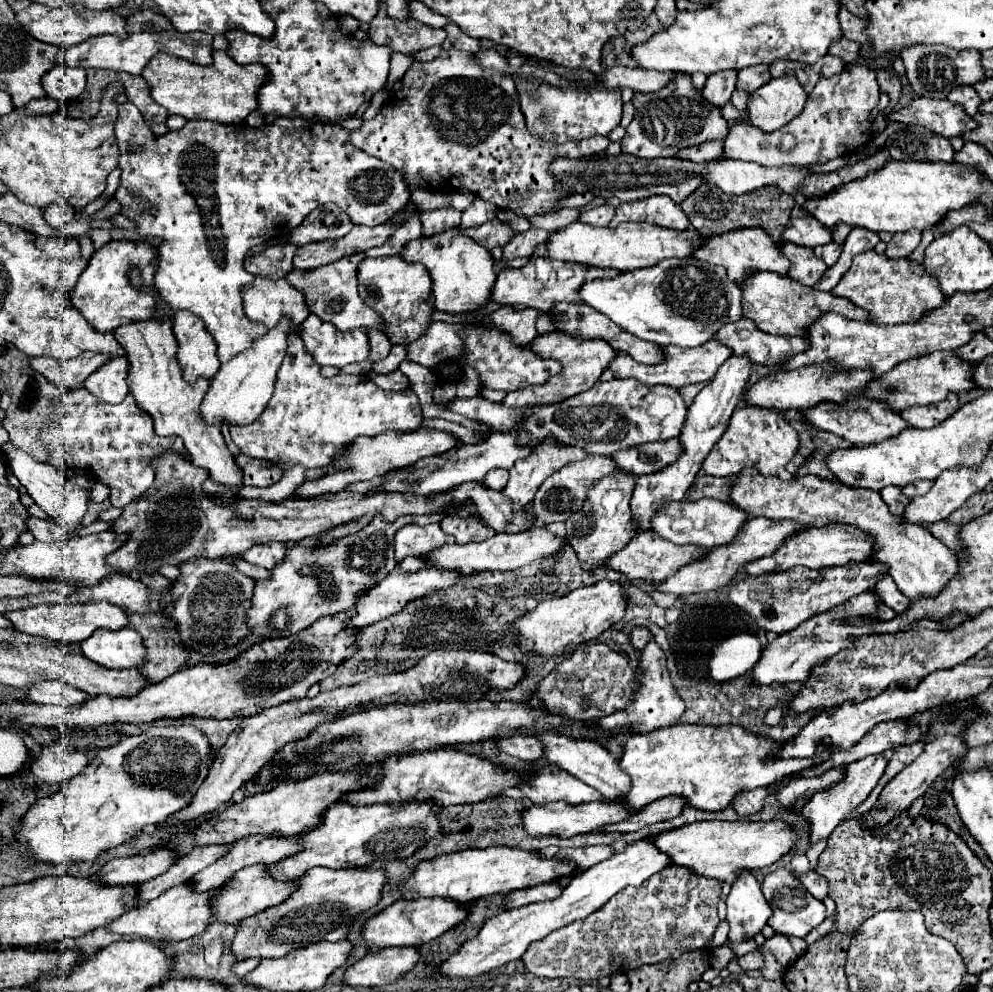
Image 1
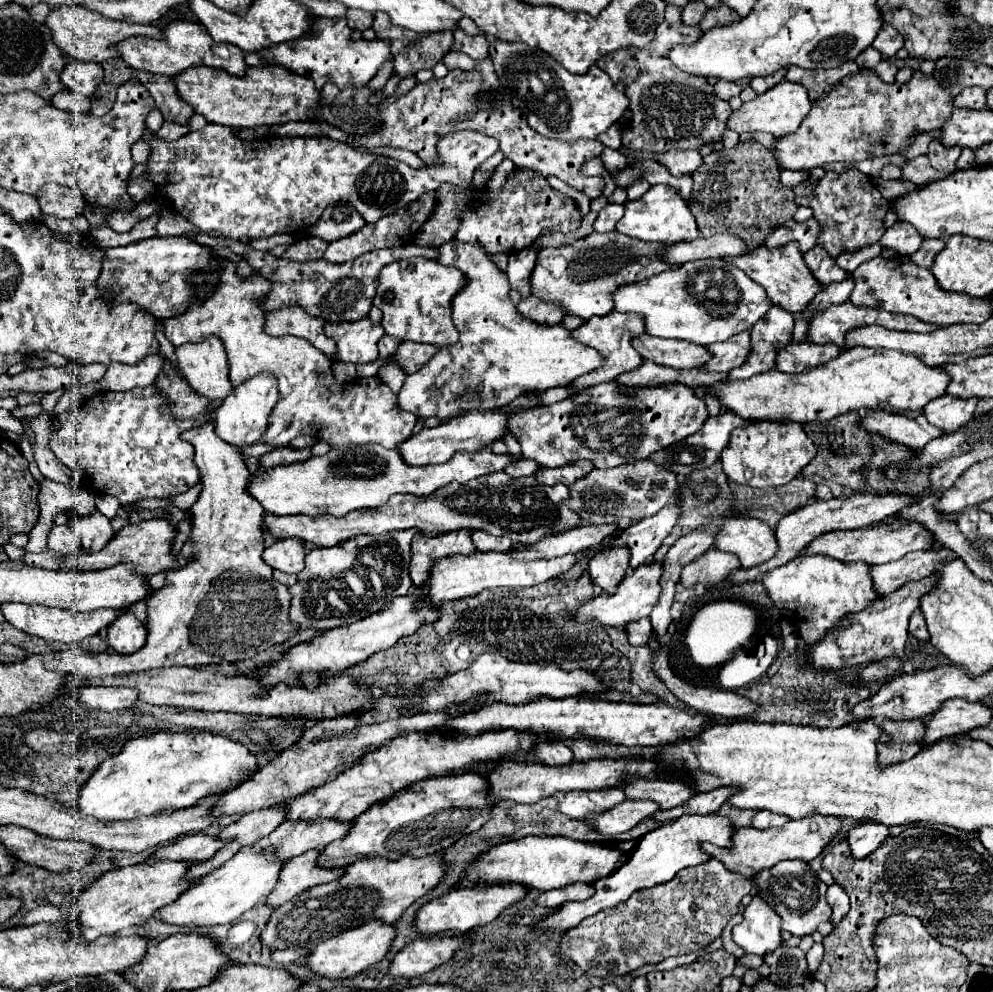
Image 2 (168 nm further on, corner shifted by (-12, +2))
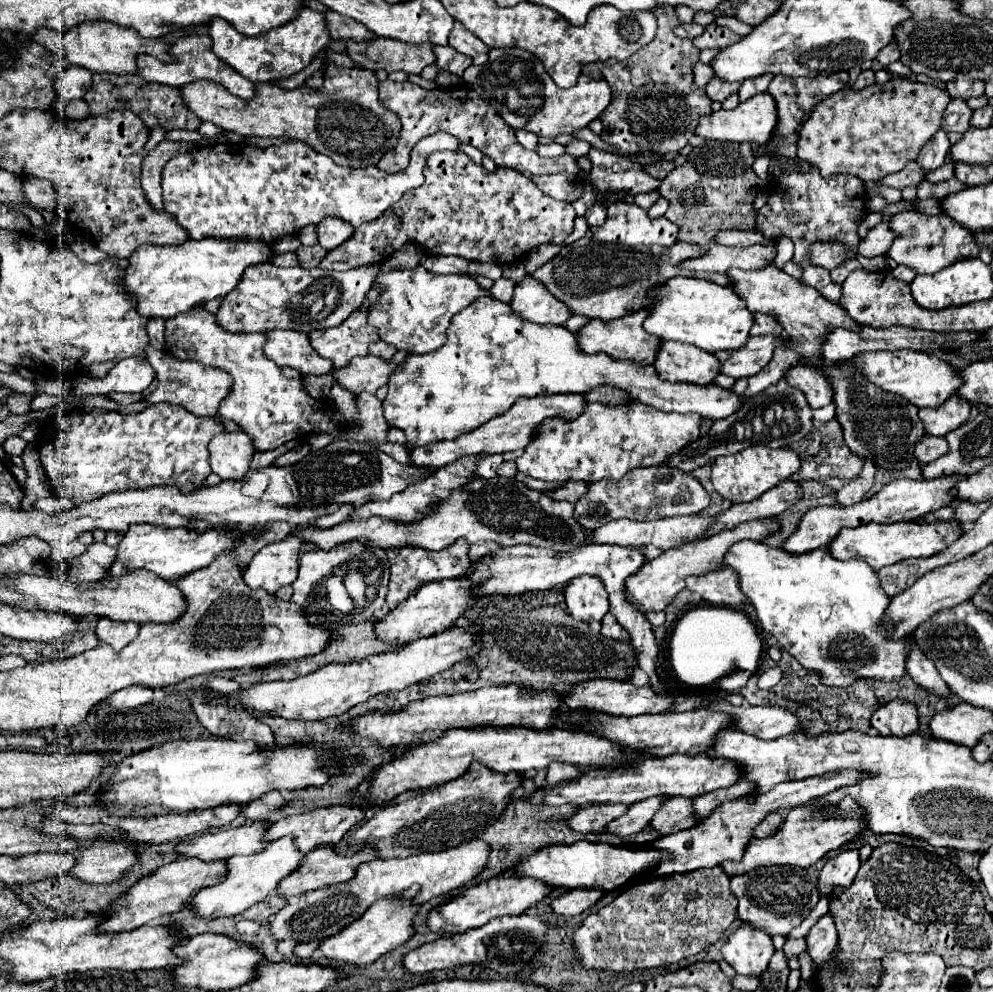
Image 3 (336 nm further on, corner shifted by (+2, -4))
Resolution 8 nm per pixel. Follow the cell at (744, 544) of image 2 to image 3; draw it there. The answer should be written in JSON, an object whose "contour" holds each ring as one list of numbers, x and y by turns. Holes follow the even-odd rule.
{"contour":[[750,539,734,543,728,549,724,563,736,571,738,585,746,599,754,605,764,631,772,633,780,647,786,649,802,667,818,671,824,685,846,687,860,677,880,681,902,679,906,671,906,641,890,641,878,627,890,599,884,595,876,571,872,571,868,563,838,561,830,555,828,547,820,547,804,555,790,555,784,549,768,547,766,543]]}

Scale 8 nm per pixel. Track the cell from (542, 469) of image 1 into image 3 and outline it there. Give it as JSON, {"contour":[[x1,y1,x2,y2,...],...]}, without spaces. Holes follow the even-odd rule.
{"contour":[[566,481,562,487,556,487,552,491,548,491,548,495,556,501,570,501,576,503,582,495,586,493,586,483,584,481]]}

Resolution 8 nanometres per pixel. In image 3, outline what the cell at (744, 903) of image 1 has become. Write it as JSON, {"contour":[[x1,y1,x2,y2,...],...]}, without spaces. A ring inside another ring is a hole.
{"contour":[[740,923,722,945,722,957,740,975,760,975,768,967,772,955,772,937,766,935,766,931,750,927,750,923]]}

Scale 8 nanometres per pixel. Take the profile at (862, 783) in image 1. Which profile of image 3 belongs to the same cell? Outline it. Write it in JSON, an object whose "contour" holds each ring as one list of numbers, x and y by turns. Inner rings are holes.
{"contour":[[894,699,878,707,872,715,872,727,880,735,906,737,918,731,918,713,914,703,906,699]]}

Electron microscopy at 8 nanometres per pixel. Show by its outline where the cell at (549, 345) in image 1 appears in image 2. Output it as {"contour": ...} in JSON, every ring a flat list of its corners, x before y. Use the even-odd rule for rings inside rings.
{"contour":[[612,311,610,315,604,315,604,317,592,317,582,327,574,329,572,335,580,343,584,343,588,347,594,347,598,353,602,353,606,363,604,363,604,367,596,369,596,371,592,371,592,373,588,373,584,377,578,377,572,385,576,389,588,389,588,387,604,383,604,381,614,381,618,375,638,369,644,363,644,359,632,347,632,339,636,339,642,333,644,333,644,319,642,319,642,315,638,315,638,313,618,313,618,311]]}

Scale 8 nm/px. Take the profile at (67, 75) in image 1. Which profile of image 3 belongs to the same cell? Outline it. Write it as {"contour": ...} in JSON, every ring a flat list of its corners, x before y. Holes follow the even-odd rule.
{"contour":[[74,65,64,69,56,79,56,91,64,101,82,99,84,93,90,89,90,85,92,85,92,73,86,71,84,67]]}

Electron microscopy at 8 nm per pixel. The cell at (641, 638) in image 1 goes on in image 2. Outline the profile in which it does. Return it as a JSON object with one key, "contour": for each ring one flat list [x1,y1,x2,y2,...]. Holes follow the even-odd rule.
{"contour":[[644,617,640,621,632,621,630,625,626,625,626,637,630,645,646,645,648,641,648,633,652,631,650,619]]}

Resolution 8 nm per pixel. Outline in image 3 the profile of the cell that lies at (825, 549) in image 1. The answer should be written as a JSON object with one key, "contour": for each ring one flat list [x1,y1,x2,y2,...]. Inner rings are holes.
{"contour":[[902,521,902,523,866,523,866,527,856,529,842,529,834,541,830,541,828,549,836,559,862,559,874,571,898,563,908,557,930,557,952,545,962,535,958,521,936,521,936,523,916,523,916,521]]}

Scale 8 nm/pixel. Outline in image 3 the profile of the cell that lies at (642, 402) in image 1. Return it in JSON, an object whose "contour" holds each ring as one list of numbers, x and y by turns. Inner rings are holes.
{"contour":[[636,399,634,401,628,401,628,403,620,403,620,405,604,405,604,403,586,403,582,415,578,419,574,419,572,423,566,423,566,419,546,419,546,423,542,423,542,431,538,431,538,435,534,435,534,439,530,441,530,447,524,449,524,453,516,459,516,465,518,465,518,471,524,473,524,475,530,475,534,479,542,479,542,481,550,481,550,483,564,483,568,479,582,479,582,481,600,481,604,477,608,479,622,479,628,471,636,469,636,467,650,467,650,465,660,465,660,463,666,463,668,457,672,453,678,453,684,445,688,445,690,441,698,439,700,435,700,421,702,417,700,415,682,415,682,413,662,413,662,411,654,411,654,407,646,407,644,403,638,403]]}

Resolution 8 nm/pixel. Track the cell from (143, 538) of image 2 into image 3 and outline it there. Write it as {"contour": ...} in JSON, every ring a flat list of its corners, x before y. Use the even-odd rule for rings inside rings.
{"contour":[[134,525,130,527,130,531,126,531,124,539,118,543,116,561,112,563,106,575,118,577,130,569,146,569,146,571,152,571,156,577,170,581,174,577,182,577,186,573,192,573,212,563,218,553,234,547,234,541,238,539,240,533,242,533,240,527,236,527,236,531,232,533,226,533,222,529,220,531,208,529,198,535,196,531,190,531,186,527,170,529,170,527,160,527,160,525]]}

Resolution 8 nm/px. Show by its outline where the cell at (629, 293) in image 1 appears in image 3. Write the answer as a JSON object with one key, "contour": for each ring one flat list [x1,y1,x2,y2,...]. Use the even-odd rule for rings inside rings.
{"contour":[[674,277,658,287,650,287,648,299,650,303,642,307,650,313,644,321,644,329,662,341,672,339,690,345,704,345,704,351,714,353,720,349,738,349,750,337,754,315,748,311,746,303,734,295,732,287,720,287,718,283,698,277]]}

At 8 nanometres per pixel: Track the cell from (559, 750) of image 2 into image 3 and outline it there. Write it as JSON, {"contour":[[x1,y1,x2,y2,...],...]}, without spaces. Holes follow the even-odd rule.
{"contour":[[550,763,548,765,548,773,546,773,546,781,548,785,556,785,568,779,576,779,580,777,580,769,568,763]]}

